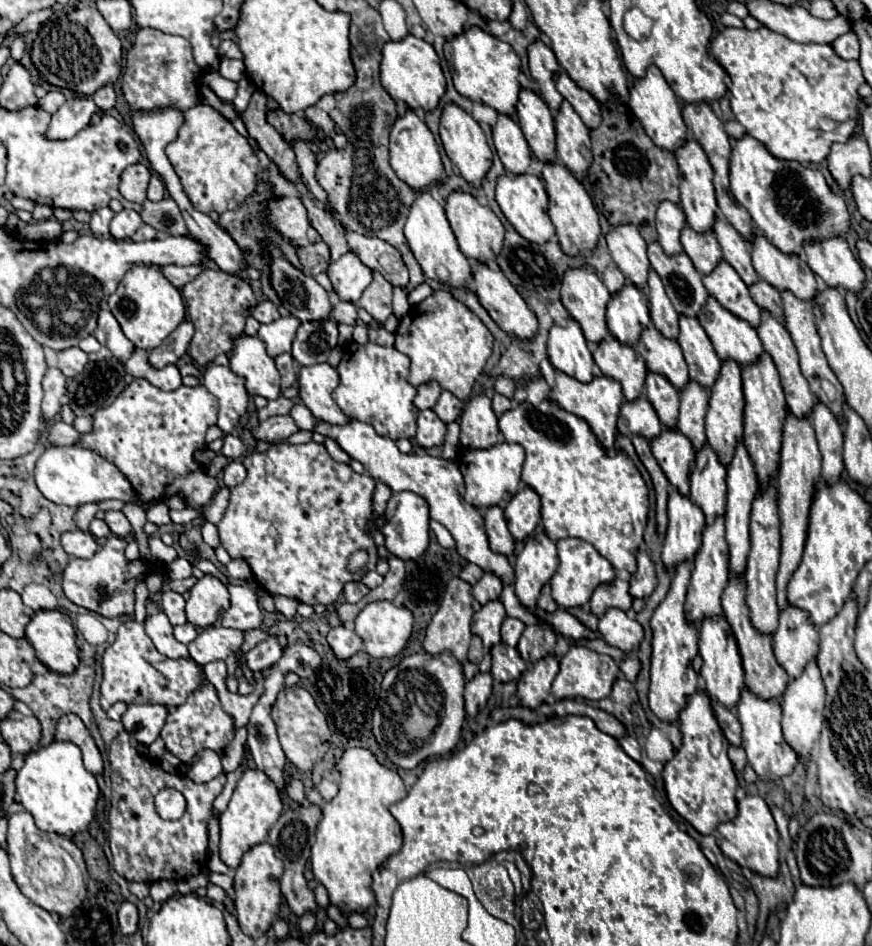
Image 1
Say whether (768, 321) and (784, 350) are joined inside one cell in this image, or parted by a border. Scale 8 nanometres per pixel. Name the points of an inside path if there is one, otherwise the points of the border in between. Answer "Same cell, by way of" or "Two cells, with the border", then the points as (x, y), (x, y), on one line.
Same cell, by way of (780, 340)

